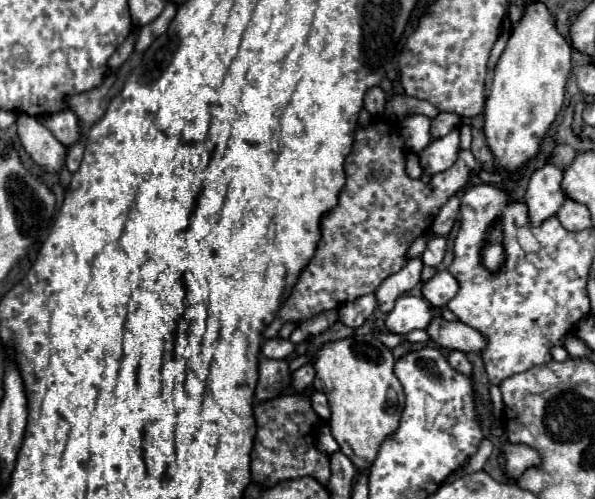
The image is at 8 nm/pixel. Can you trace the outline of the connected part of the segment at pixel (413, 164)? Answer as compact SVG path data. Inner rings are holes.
M407 152L407 162L405 162L407 174L411 178L419 178L421 176L421 166L419 166L419 158L413 152Z

